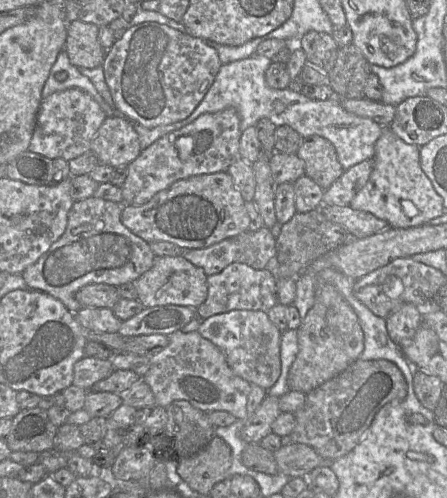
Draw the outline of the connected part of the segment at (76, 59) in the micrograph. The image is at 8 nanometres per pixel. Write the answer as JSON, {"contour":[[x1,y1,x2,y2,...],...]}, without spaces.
{"contour":[[74,20,67,25,64,50,76,68,93,69,102,66,105,50,98,38,98,26]]}

